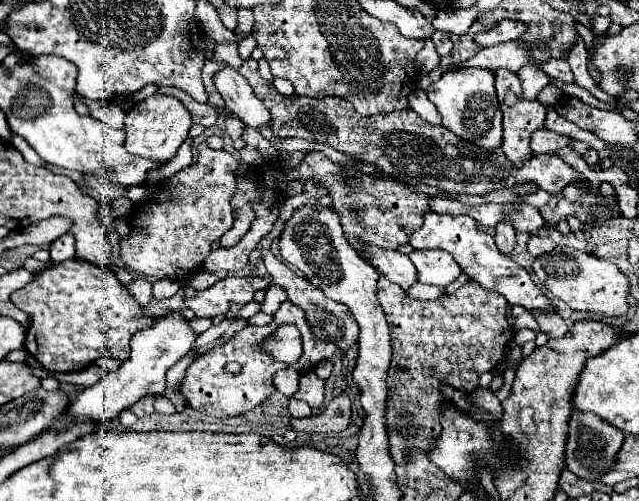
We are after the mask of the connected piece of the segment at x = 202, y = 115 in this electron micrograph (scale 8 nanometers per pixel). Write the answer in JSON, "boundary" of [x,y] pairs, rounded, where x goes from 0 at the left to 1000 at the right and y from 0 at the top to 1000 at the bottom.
{"boundary":[[[249,176],[246,180],[249,188],[264,188],[271,196],[277,196],[299,228],[302,244],[305,248],[315,248],[315,251],[333,251],[340,244],[340,220],[330,212],[330,208],[311,208],[305,204],[302,196],[296,196],[296,188],[277,180],[277,176]]]}

